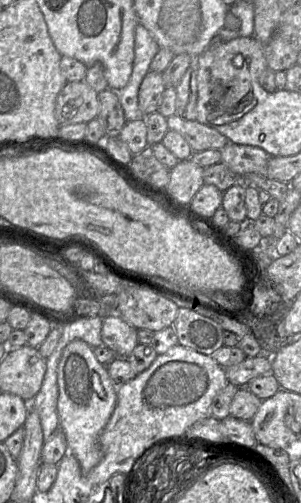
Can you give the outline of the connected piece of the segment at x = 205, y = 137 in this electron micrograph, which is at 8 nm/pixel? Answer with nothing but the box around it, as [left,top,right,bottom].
[167,114,230,152]

